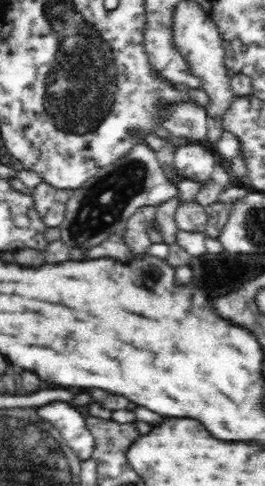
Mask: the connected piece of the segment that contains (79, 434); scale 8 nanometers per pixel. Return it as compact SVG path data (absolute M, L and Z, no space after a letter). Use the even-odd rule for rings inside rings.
M51 402L37 408L37 414L49 420L61 432L65 444L83 462L92 459L95 449L94 436L87 429L85 416L67 402Z

